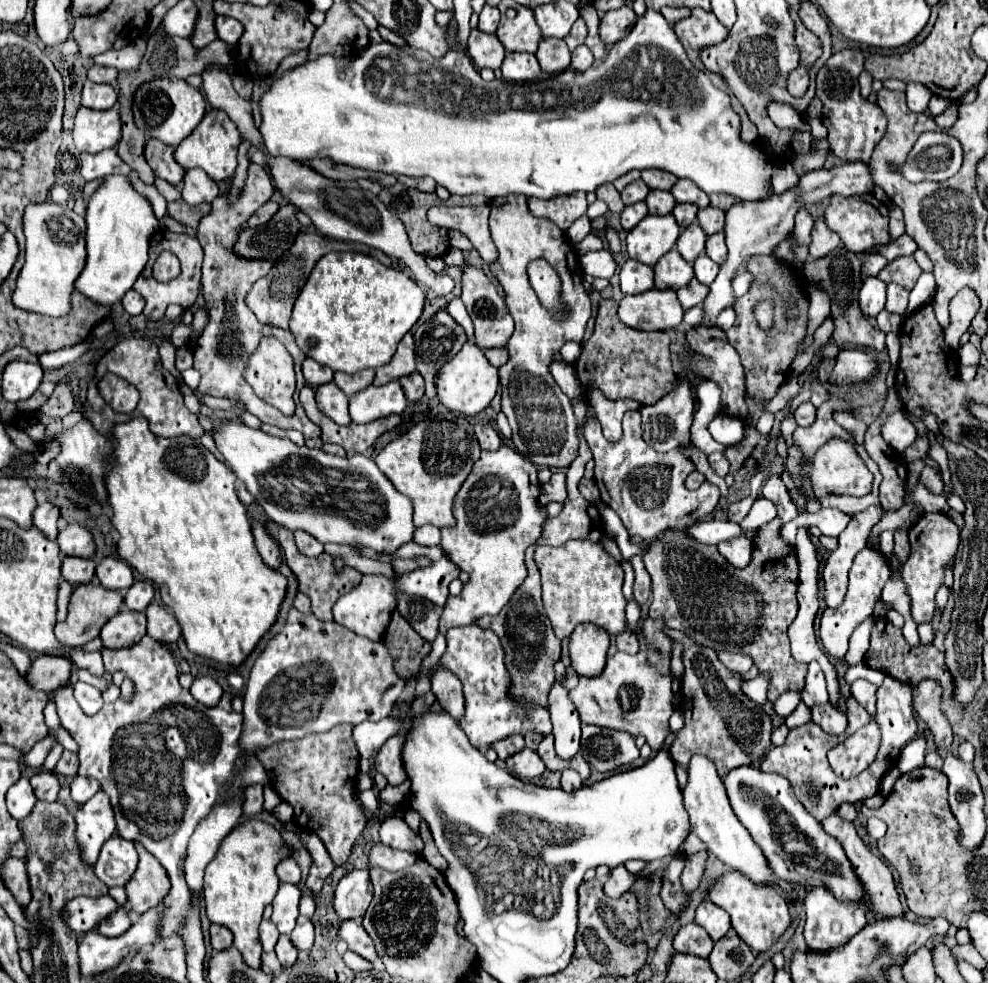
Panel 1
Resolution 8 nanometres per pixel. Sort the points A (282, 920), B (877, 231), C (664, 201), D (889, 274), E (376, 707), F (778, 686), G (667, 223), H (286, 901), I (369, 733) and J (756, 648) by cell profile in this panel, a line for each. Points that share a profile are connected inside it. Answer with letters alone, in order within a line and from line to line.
A H
B
C
D
E
F J
G
I

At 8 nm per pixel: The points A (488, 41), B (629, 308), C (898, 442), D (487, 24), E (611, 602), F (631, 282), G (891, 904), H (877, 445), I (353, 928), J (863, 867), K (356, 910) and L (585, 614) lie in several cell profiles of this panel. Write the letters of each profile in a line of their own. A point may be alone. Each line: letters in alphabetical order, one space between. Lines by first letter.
A
B
C
D
E L
F
G J
H
I
K

